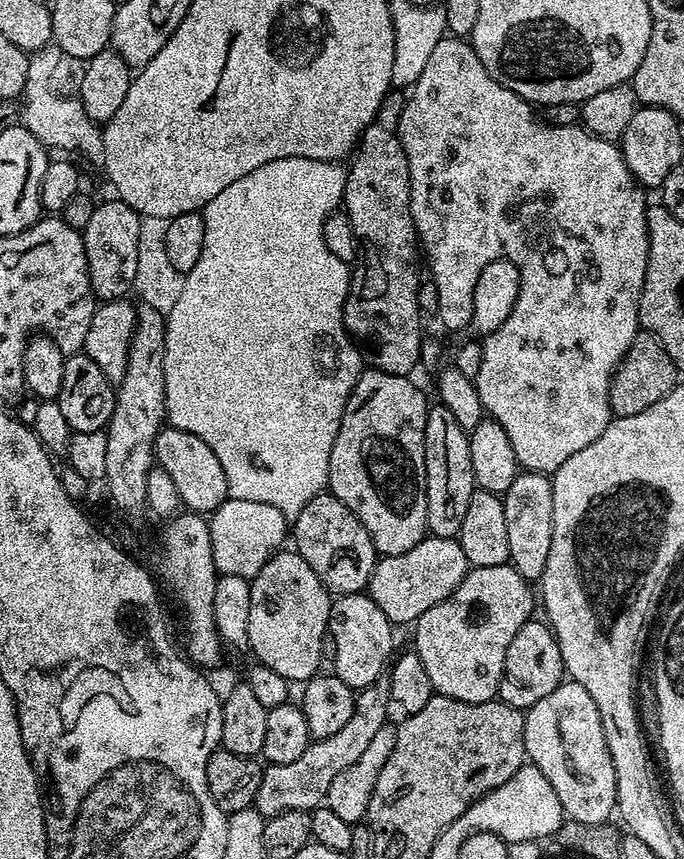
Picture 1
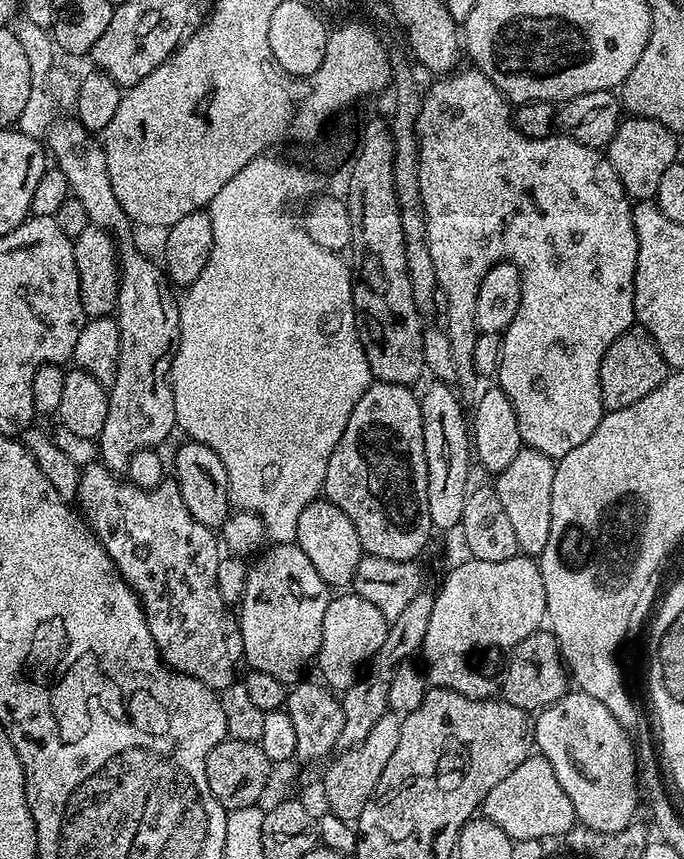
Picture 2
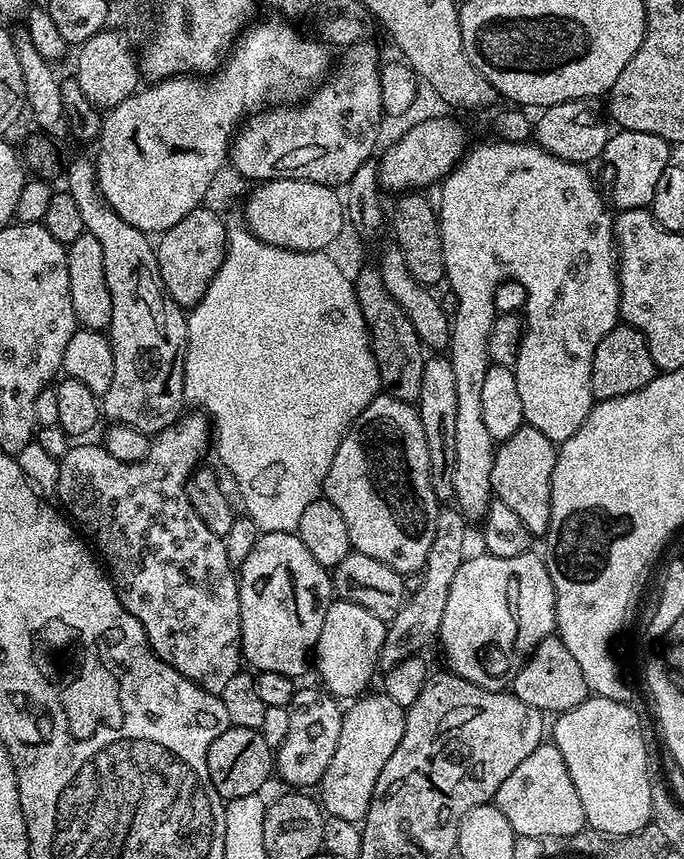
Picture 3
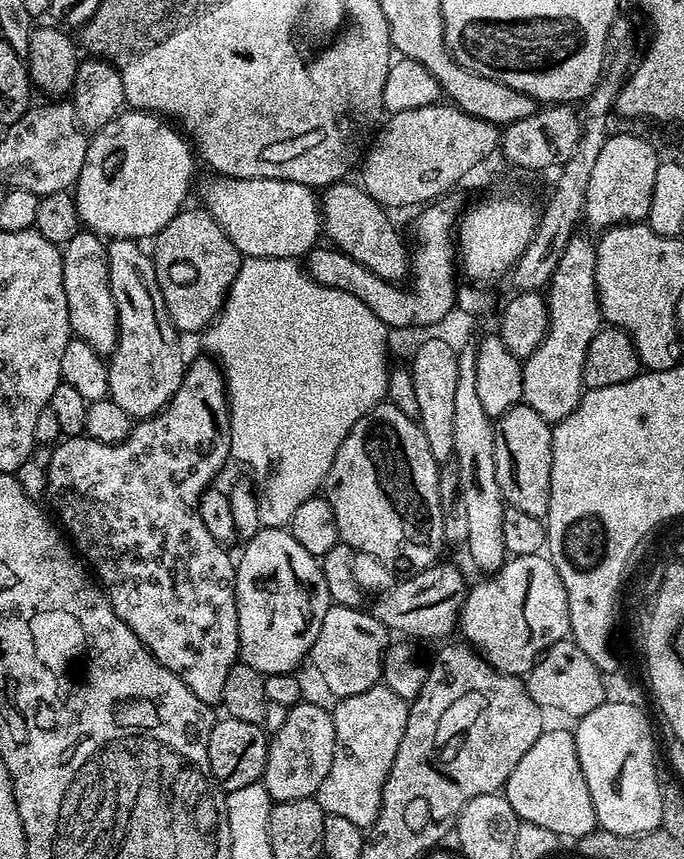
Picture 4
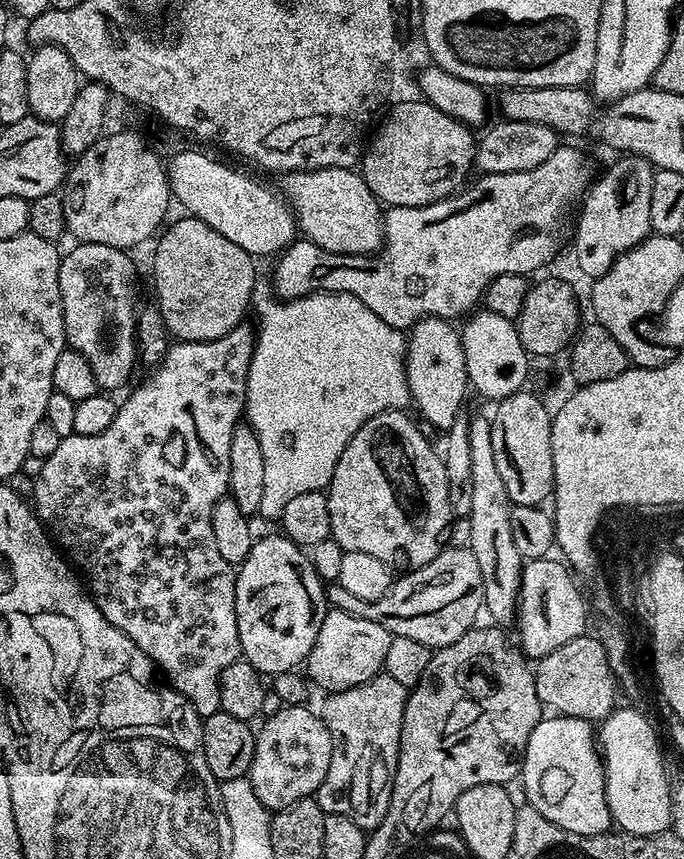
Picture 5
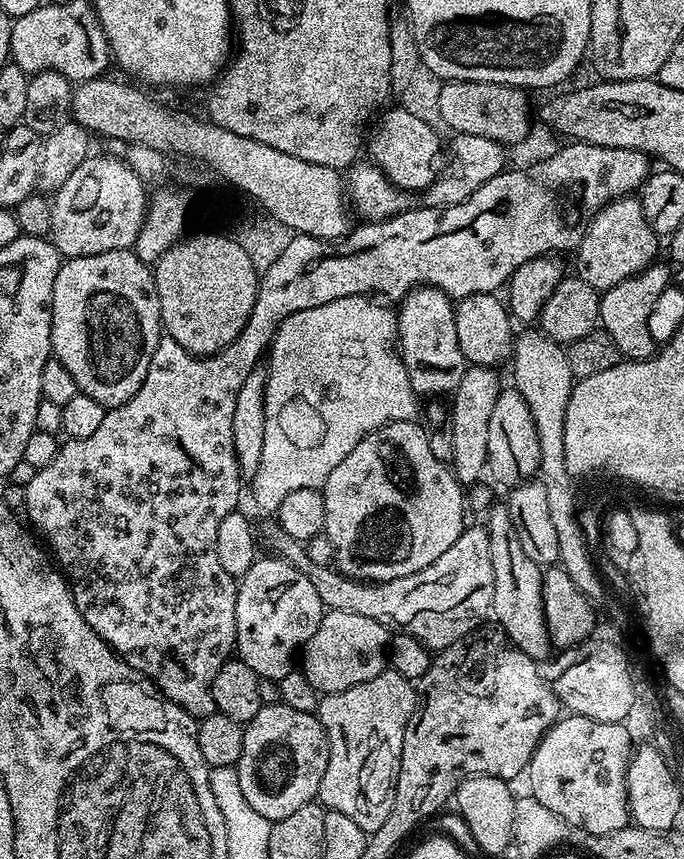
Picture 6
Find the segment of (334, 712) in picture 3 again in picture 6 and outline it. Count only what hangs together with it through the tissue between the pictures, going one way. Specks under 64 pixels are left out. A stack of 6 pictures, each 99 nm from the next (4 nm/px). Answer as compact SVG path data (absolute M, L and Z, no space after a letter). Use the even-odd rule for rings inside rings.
M281 703L265 704L252 720L243 725L243 732L241 756L234 767L242 786L242 798L246 798L262 818L273 822L281 820L286 818L286 814L294 814L294 810L313 803L319 797L322 774L326 774L328 765L328 735L313 713L290 710L290 706Z

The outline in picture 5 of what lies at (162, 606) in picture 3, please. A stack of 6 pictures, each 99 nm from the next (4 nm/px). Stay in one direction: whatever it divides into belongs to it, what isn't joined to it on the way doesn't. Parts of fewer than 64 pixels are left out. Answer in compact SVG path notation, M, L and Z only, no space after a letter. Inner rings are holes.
M248 322L230 330L230 334L210 342L181 340L169 343L160 363L155 365L149 371L152 373L125 398L124 404L122 400L114 414L114 422L110 422L110 426L106 426L102 434L93 436L73 434L61 439L58 450L54 450L54 454L50 454L50 458L44 460L42 472L35 478L31 495L36 517L50 533L51 539L62 549L63 555L74 565L75 571L82 577L87 591L100 613L106 618L106 622L110 622L110 626L118 626L118 630L122 630L122 634L126 634L126 638L130 638L134 646L142 650L142 654L152 659L153 665L162 673L163 679L167 681L172 691L185 696L201 718L220 711L222 670L226 670L226 666L230 666L242 656L236 617L236 572L233 565L228 564L226 558L222 558L222 554L218 554L218 545L214 542L212 515L216 503L228 496L230 438L242 420L246 378L255 345L256 334L253 325Z

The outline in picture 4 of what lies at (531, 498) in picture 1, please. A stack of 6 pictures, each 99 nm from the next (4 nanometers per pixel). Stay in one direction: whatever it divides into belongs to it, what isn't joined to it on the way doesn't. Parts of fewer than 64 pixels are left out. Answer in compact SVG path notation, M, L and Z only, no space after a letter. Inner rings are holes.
M525 402L516 404L506 414L495 421L496 445L494 446L494 462L498 474L498 486L504 495L507 507L517 508L531 516L547 517L550 506L550 470L552 469L552 429L553 425L544 420L542 414L532 409Z

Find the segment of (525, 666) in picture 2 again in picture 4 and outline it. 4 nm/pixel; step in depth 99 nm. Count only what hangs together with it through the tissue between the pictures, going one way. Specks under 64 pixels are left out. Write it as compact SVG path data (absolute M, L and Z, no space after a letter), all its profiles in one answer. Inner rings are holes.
M570 638L559 640L557 644L551 644L546 649L543 656L529 670L526 683L530 698L534 698L534 702L541 710L553 708L564 716L572 716L571 718L590 714L590 710L605 703L603 675Z

